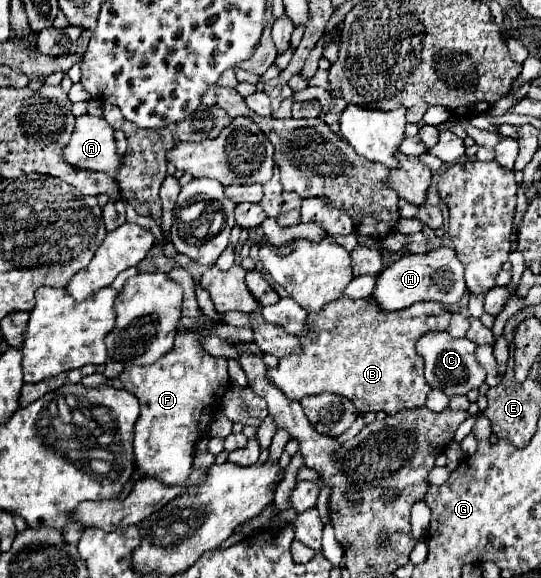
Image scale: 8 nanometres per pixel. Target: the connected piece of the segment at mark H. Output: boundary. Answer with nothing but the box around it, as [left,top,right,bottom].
[370,249,466,311]

